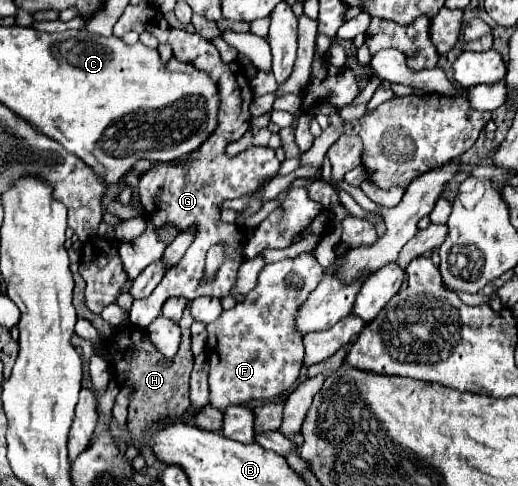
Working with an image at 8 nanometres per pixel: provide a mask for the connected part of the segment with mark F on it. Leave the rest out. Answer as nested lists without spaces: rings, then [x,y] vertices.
[[[303,252],[295,258],[283,258],[279,262],[267,264],[259,278],[257,286],[245,296],[243,302],[237,302],[235,308],[225,310],[215,322],[207,324],[207,344],[205,356],[209,364],[209,404],[225,412],[233,404],[245,404],[251,400],[269,400],[277,398],[283,392],[291,390],[303,368],[303,334],[295,326],[295,318],[303,302],[321,282],[323,268],[311,252]]]

